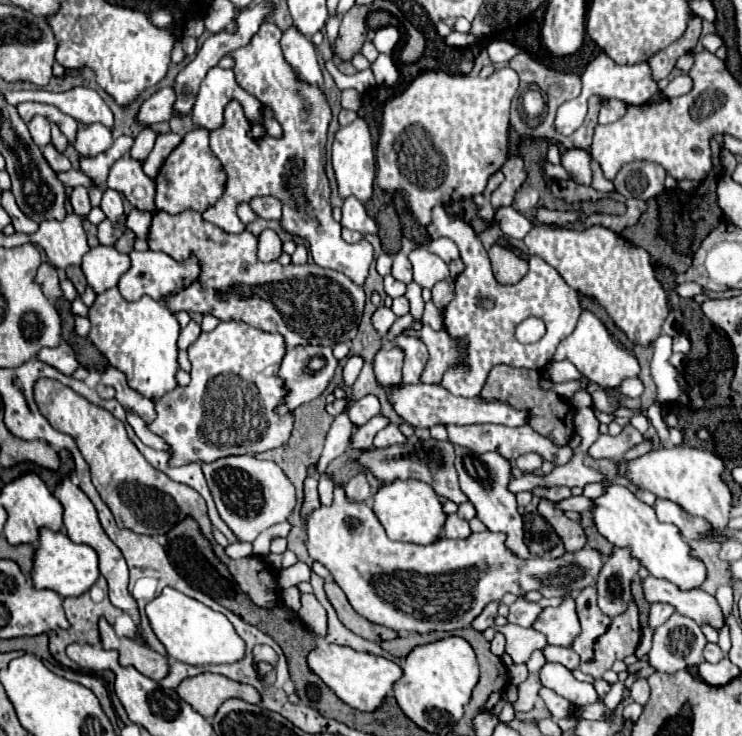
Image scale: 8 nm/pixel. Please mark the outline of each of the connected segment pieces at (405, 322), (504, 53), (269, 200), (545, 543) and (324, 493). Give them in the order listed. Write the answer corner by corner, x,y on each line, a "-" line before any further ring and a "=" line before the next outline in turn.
408,313
402,317
398,317
392,327
389,329
388,333
383,336
383,342
392,343
394,337
396,337
396,335
400,334
404,329
409,327
412,324
413,320
414,318
411,313
=
492,41
486,49
494,65
506,65
518,53
518,47
512,45
510,41
=
256,197
250,201
250,205
262,219
280,219
282,215
282,201
276,197
=
538,513
524,515
524,533
526,533
526,545
534,557
546,555
550,549
554,549
560,543
556,531
=
322,473
320,475
320,481
318,481
318,493
320,493
320,501
324,505
330,505
332,503
332,491
334,491
334,481
330,475

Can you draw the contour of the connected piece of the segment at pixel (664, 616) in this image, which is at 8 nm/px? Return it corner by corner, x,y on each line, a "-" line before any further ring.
652,603
650,607
650,619
648,619
648,625
652,629
660,627
662,623
666,623
670,619
670,615
674,613
674,605
668,605
668,603

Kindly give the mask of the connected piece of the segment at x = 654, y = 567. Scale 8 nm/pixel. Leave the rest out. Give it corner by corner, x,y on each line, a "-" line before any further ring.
608,485
606,493
594,501
594,521
598,531
614,547
628,547
630,555
638,559
652,577
666,579
684,591
698,589
706,581
706,565
692,555
692,549
682,537
682,533
678,533
678,527
670,523
660,523
654,509
642,503
632,491
620,485

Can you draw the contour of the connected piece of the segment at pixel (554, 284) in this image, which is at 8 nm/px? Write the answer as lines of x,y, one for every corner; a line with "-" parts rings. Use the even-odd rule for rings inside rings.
438,205
432,213
432,223
428,225
428,233
432,239
448,237
458,249
466,269
456,277
456,297
444,309
444,327
452,337
462,337
468,341
466,365
452,367
442,379
442,387
454,395
476,397
480,395
488,371
496,363
512,365
512,367
528,367
528,369
544,369
558,347
558,343
568,337
582,313
578,293
566,285
566,281
540,257
530,259
530,271
526,277
514,285
502,285
494,279
492,265
486,249
482,247
478,235
472,231
462,217
452,217
446,213
442,205
-
538,317
546,323
546,335
538,343
522,345
516,341
516,327
528,319

